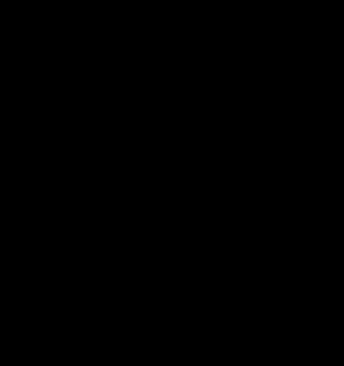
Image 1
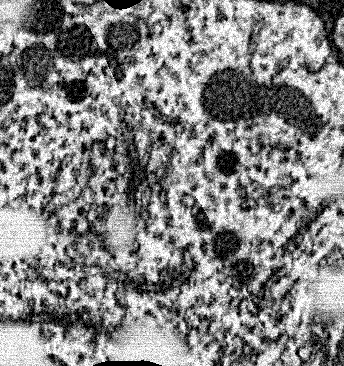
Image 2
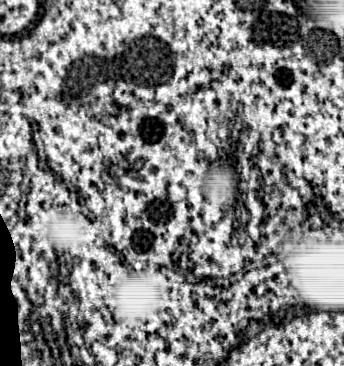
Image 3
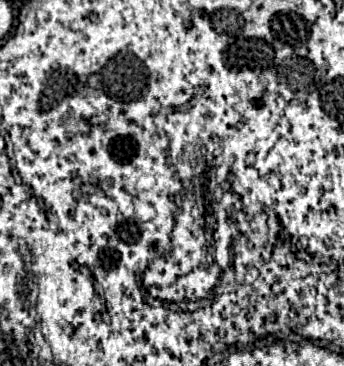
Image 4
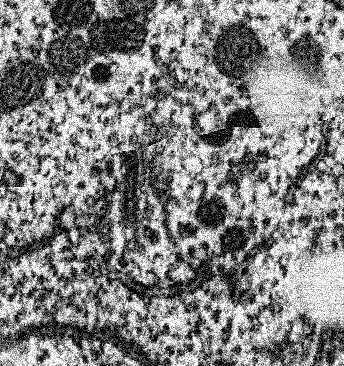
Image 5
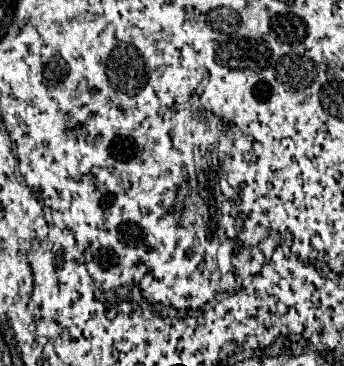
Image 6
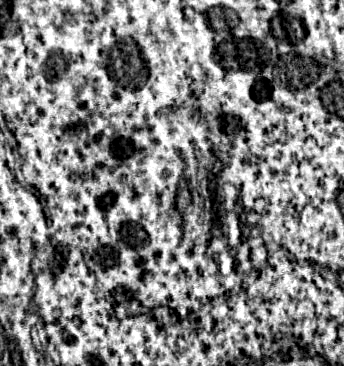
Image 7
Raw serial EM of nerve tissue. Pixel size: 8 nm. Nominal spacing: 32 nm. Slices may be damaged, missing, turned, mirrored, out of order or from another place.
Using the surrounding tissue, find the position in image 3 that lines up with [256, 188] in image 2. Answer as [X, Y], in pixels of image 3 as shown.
[124, 157]

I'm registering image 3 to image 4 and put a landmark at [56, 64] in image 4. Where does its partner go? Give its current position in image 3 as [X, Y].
[80, 48]

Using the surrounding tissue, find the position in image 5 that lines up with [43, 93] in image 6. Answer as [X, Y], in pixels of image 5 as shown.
[320, 68]

